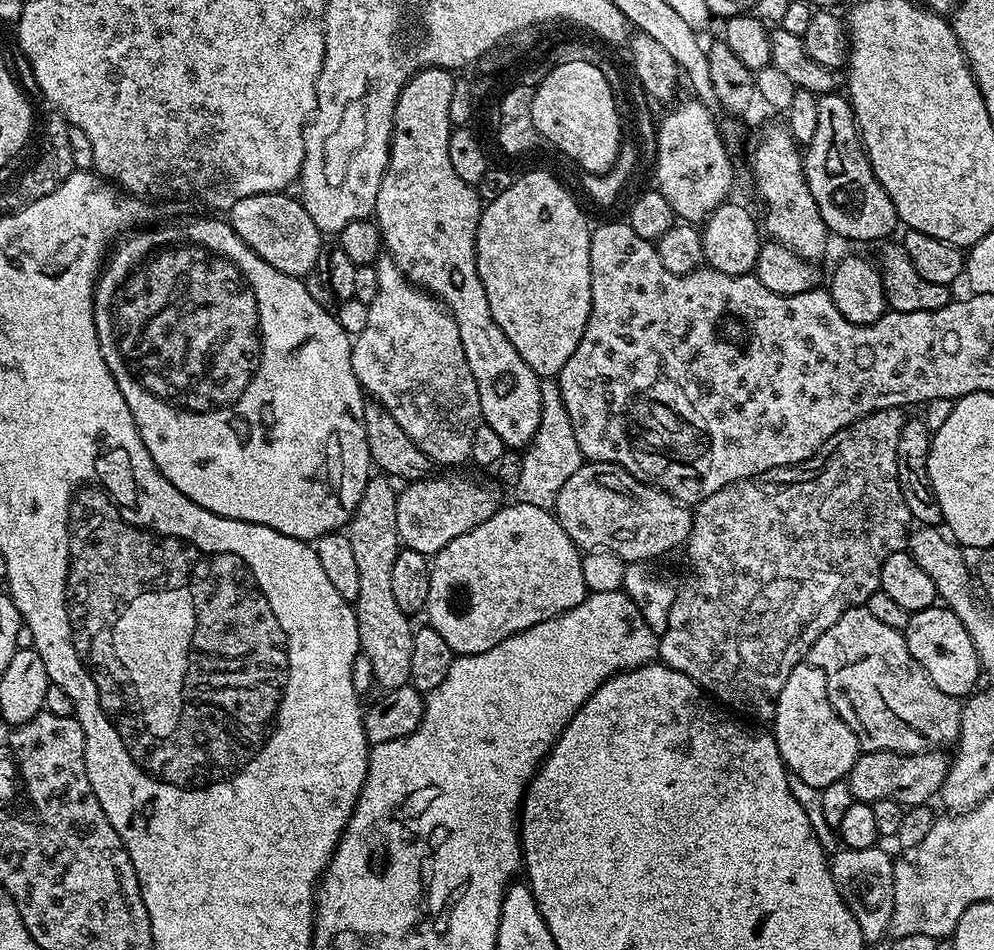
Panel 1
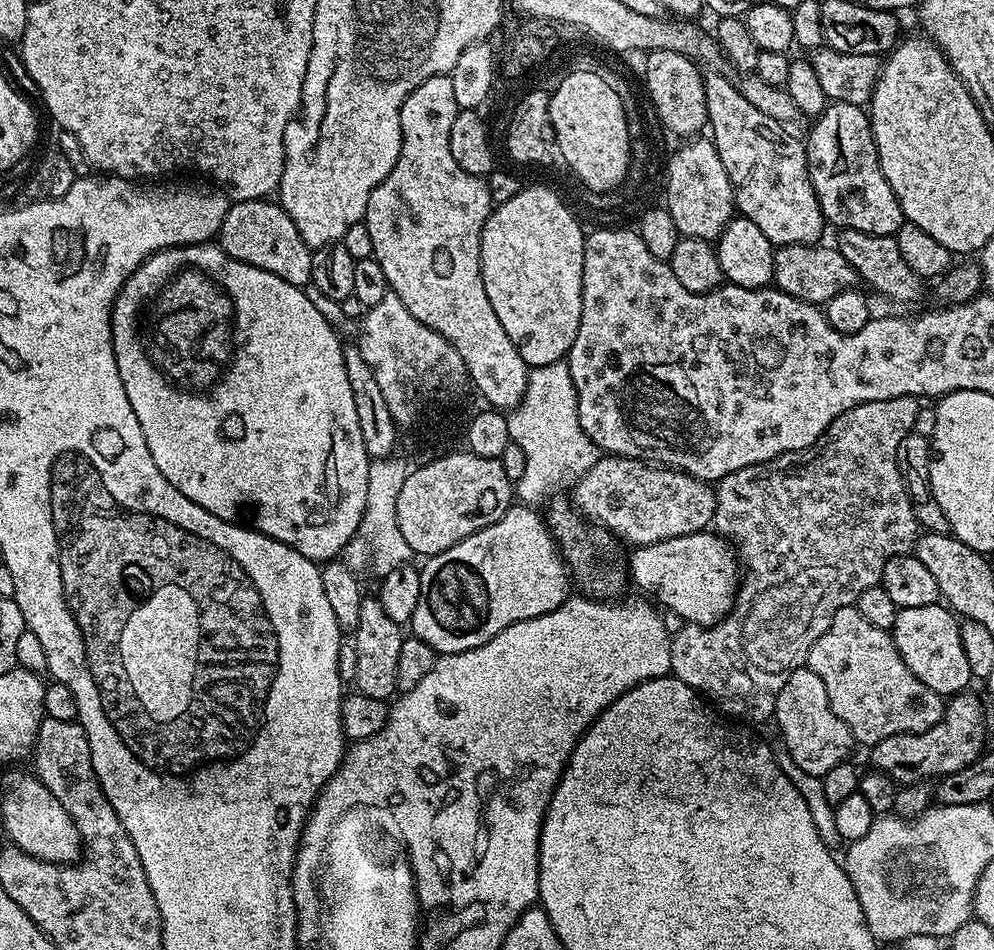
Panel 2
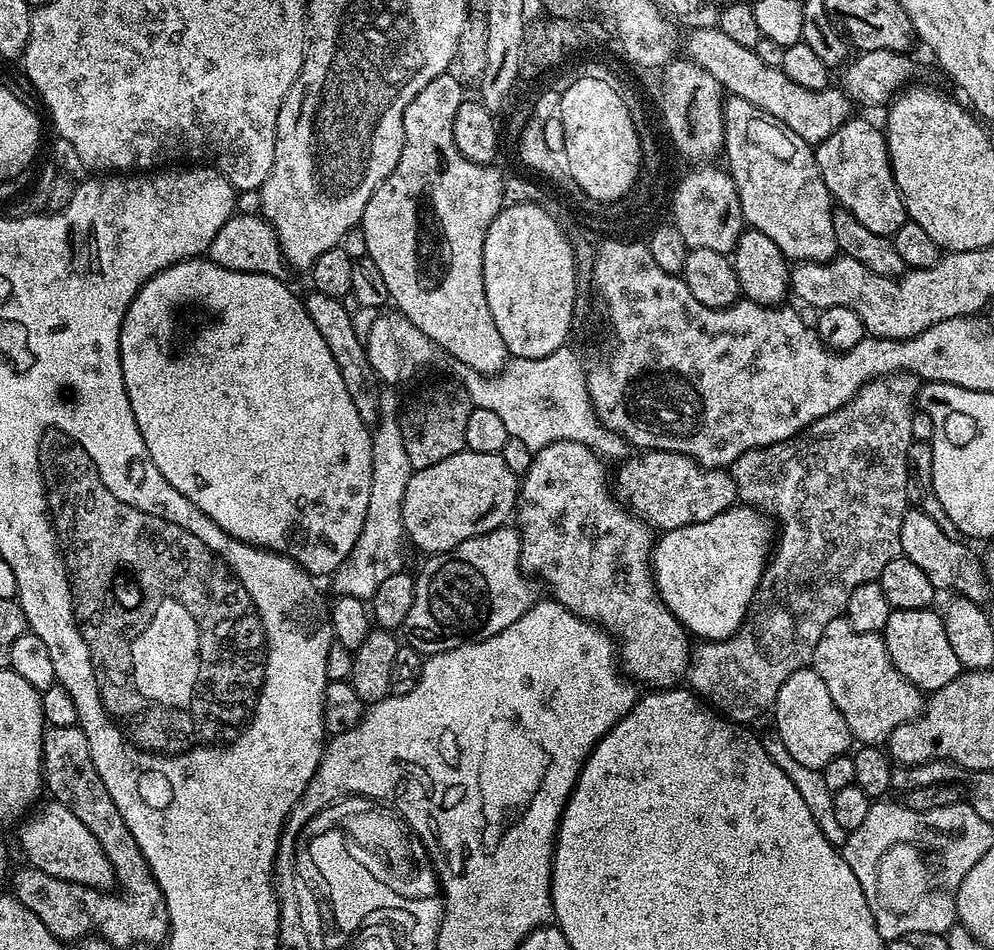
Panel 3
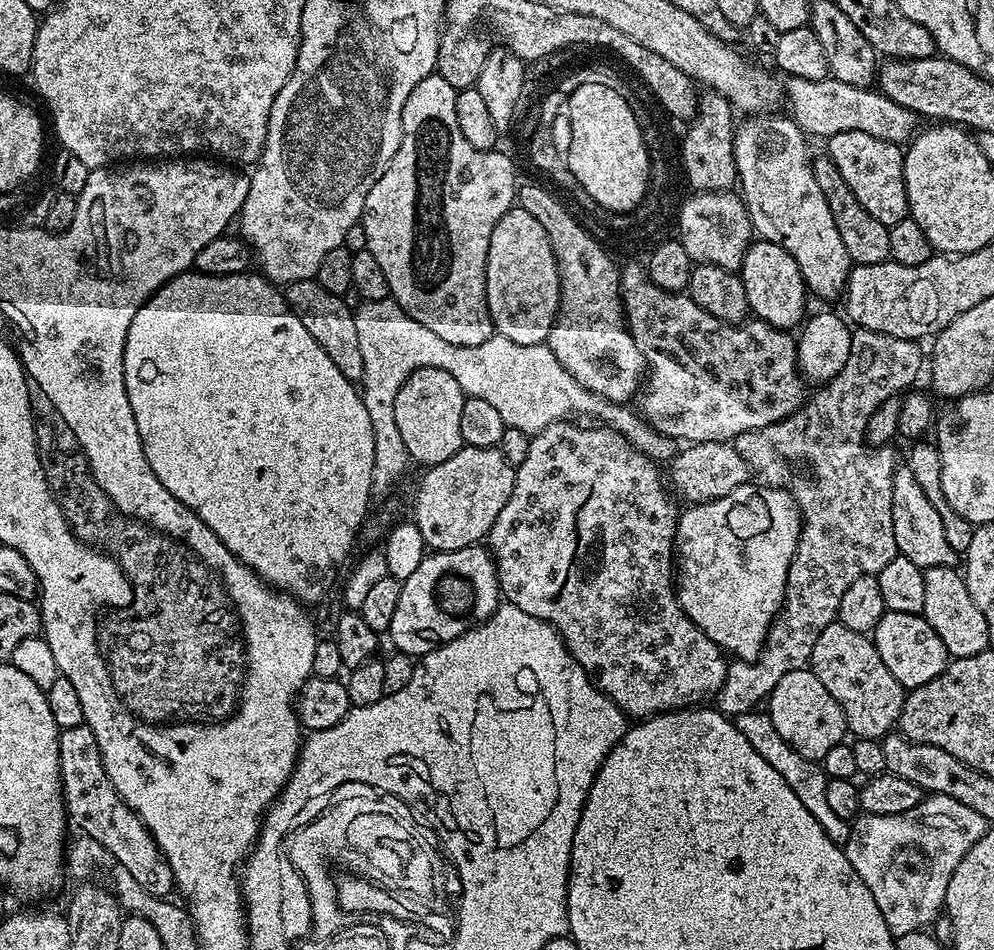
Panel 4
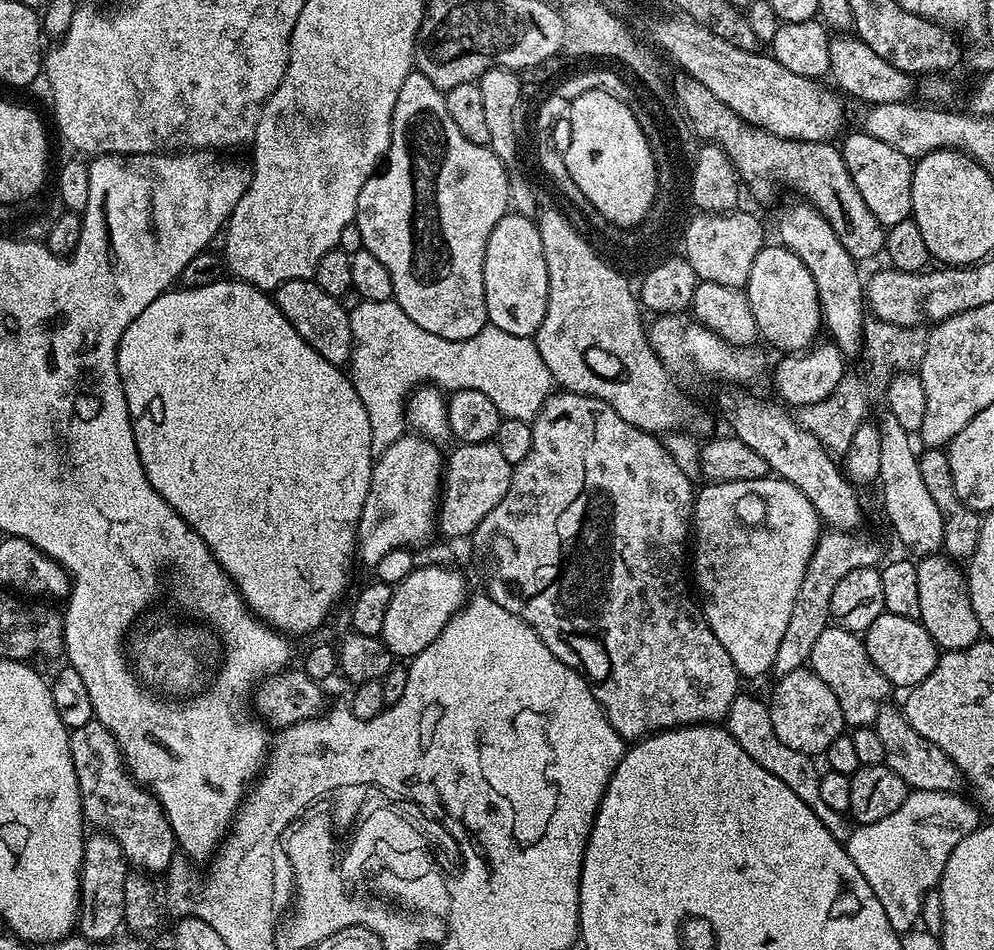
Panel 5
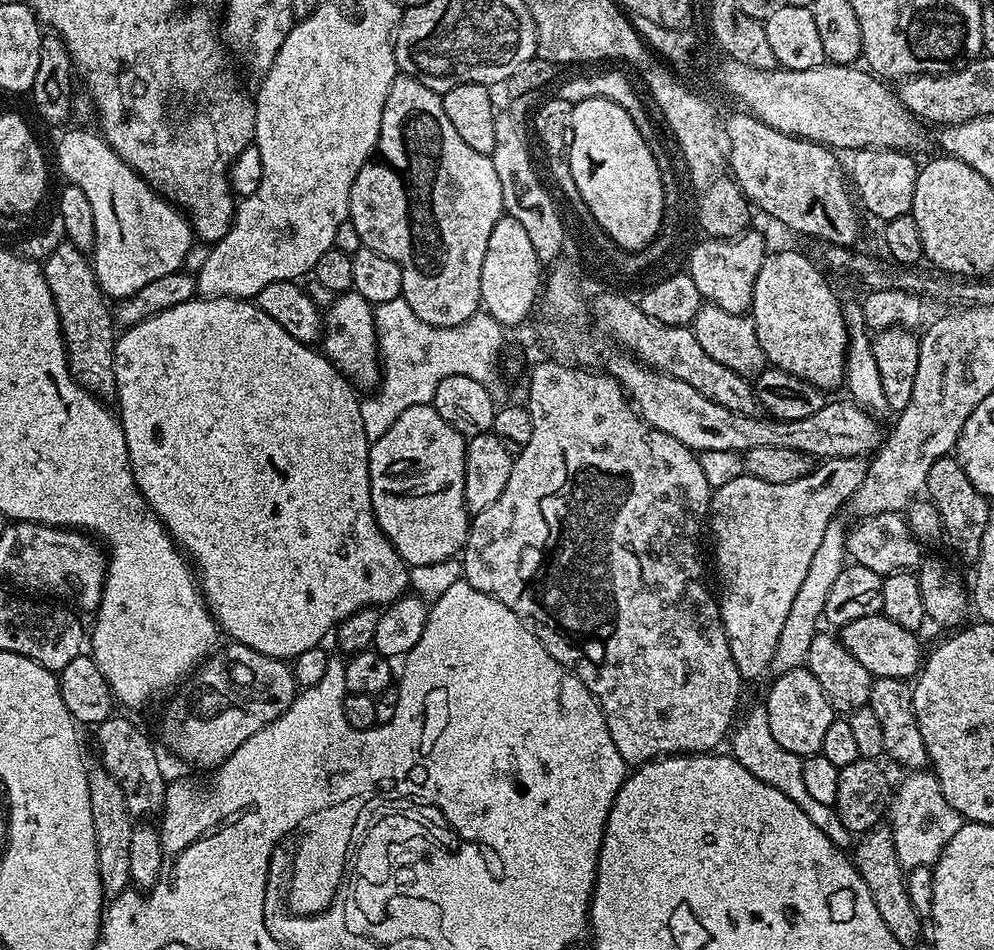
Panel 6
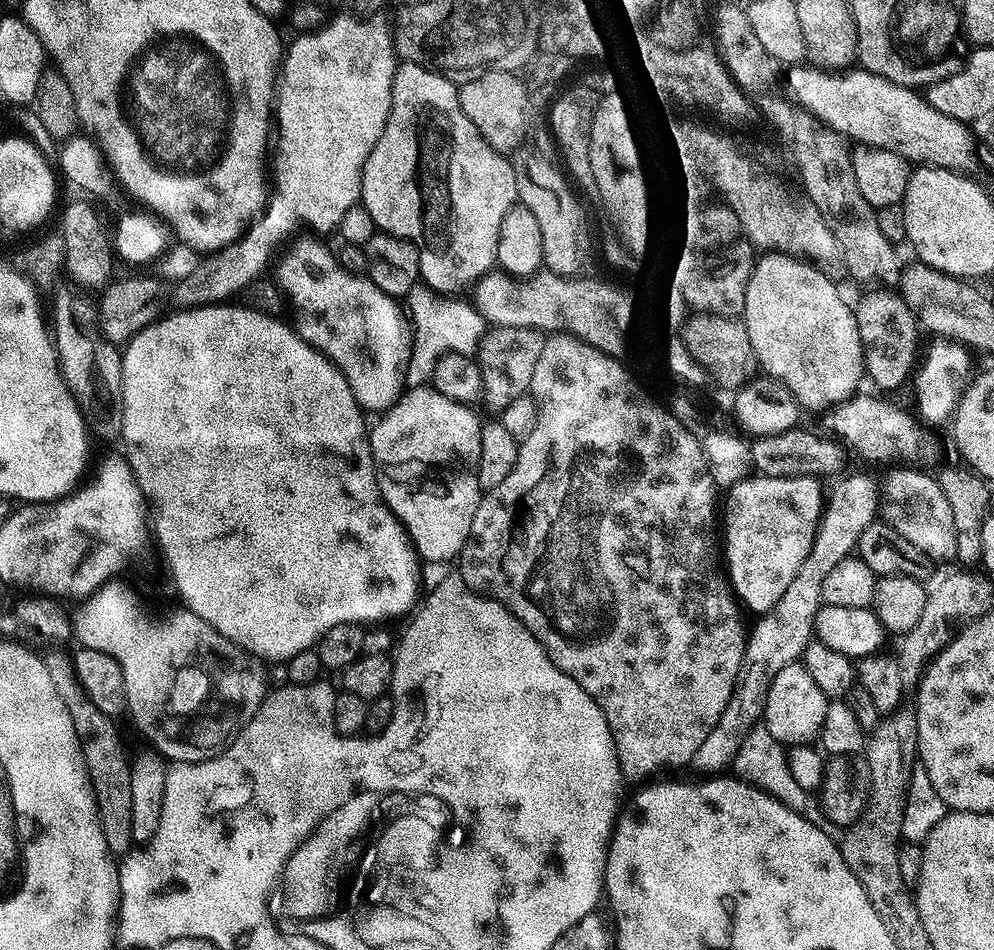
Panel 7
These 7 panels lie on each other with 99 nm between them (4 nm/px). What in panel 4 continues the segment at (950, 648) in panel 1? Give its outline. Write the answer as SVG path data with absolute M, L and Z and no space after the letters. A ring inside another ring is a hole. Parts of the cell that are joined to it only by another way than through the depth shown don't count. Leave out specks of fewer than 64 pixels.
M885 611L883 618L872 629L870 639L876 645L882 662L886 662L886 670L898 678L905 690L922 686L930 682L930 678L938 678L950 659L946 646L923 615Z

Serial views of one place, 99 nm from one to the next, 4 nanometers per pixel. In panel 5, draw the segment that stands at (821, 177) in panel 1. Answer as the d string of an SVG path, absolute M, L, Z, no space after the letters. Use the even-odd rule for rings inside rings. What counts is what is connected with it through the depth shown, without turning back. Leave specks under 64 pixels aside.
M856 130L845 138L842 151L846 170L850 170L850 178L854 178L858 194L862 194L866 206L870 206L870 214L874 214L885 229L911 217L913 161L898 154L894 146L886 146L886 142L878 142L878 138L862 130Z

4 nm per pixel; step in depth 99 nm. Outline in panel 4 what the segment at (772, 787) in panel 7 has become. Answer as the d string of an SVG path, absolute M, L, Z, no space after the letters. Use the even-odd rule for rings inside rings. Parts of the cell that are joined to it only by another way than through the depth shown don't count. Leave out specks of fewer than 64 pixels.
M767 711L744 712L735 717L734 723L742 735L749 740L750 746L754 746L754 750L758 750L758 754L762 754L762 758L766 758L766 762L770 762L770 766L774 766L774 770L778 770L778 774L782 774L782 778L786 778L786 786L790 786L790 790L794 790L794 794L798 794L802 806L806 806L806 810L810 810L810 814L814 814L814 818L818 818L822 830L826 830L826 834L830 834L834 843L844 845L850 838L850 824L849 821L838 818L838 814L834 814L834 809L826 799L826 786L829 779L823 767L815 760L802 758L802 754L798 754L798 750L791 748L786 742L786 738L782 738L782 734L778 734L778 730L774 730L774 722L769 718Z

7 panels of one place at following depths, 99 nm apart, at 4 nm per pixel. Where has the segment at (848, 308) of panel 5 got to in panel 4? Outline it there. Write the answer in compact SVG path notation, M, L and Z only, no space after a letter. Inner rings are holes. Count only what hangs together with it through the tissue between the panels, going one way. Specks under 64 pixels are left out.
M764 114L749 115L748 124L735 125L732 138L738 188L752 219L755 235L759 239L782 246L782 250L786 250L786 254L790 254L794 262L798 262L807 291L815 299L817 296L820 300L839 301L844 295L844 287L848 284L848 275L854 267L850 254L846 254L846 242L842 242L842 234L838 234L838 226L826 202L826 194L822 194L818 182L814 182L812 160L810 155L808 156L807 146L804 145L805 137L791 127L771 128L768 119Z

